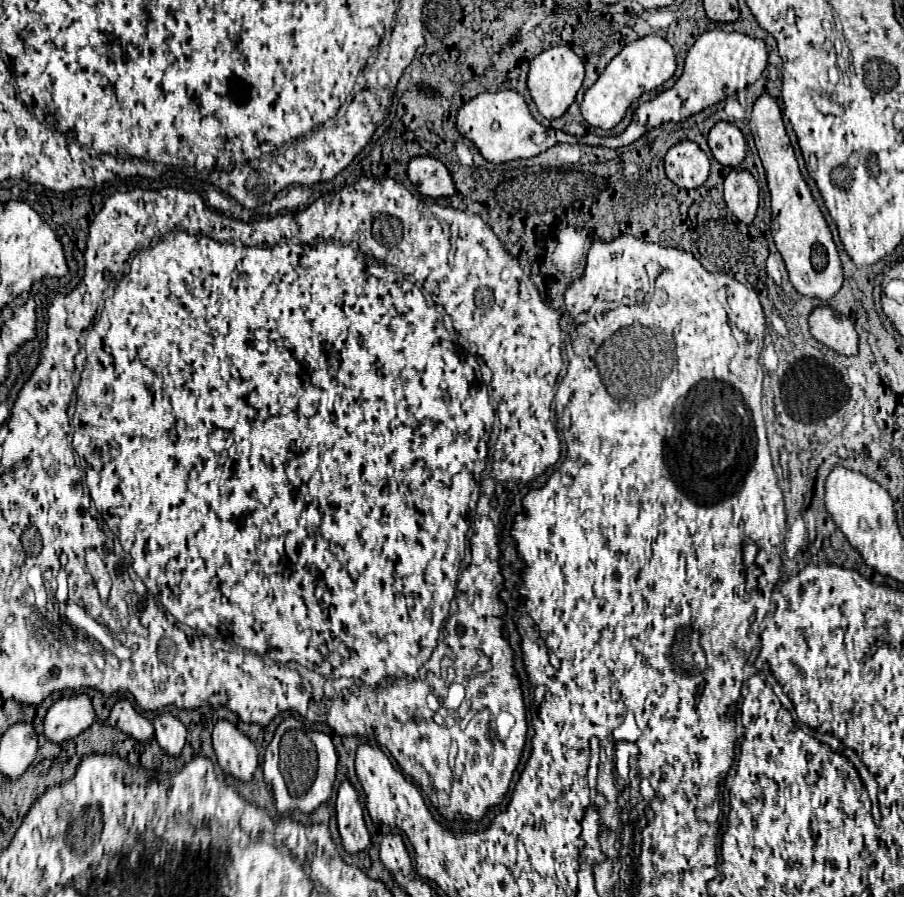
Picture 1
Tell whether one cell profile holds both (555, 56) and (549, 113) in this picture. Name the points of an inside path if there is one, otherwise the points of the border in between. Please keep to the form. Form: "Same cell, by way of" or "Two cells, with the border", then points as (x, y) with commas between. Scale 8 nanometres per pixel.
Same cell, by way of (550, 110)

